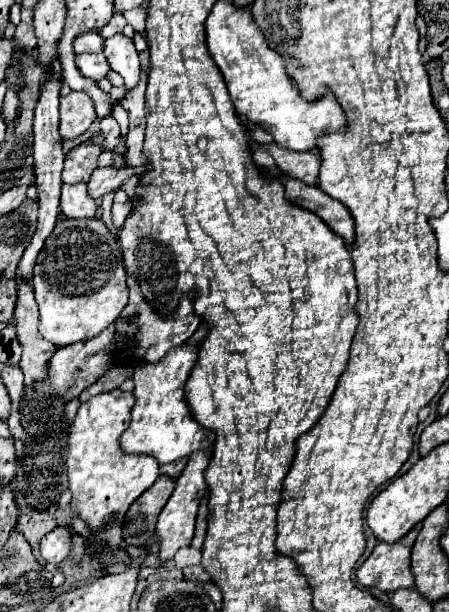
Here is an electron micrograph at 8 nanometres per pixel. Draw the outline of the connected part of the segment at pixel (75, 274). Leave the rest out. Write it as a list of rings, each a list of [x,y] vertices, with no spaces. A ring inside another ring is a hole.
[[[98,218],[62,220],[38,254],[32,286],[40,308],[40,334],[54,346],[70,346],[100,334],[128,302],[126,270],[118,238]]]

